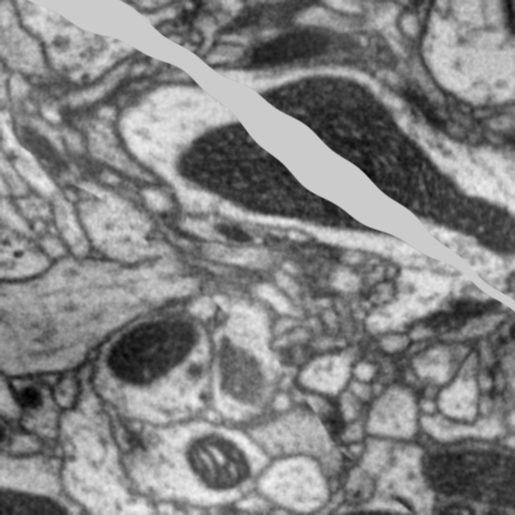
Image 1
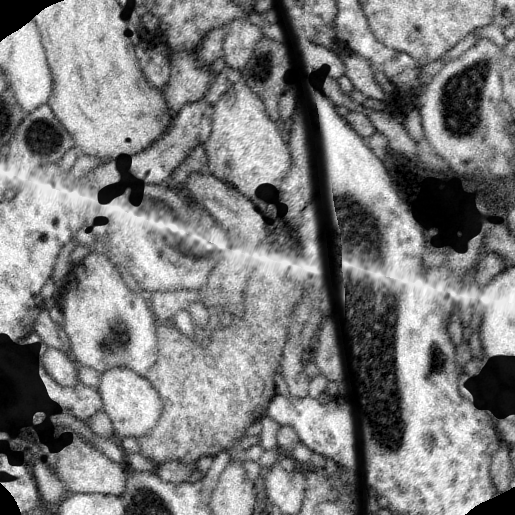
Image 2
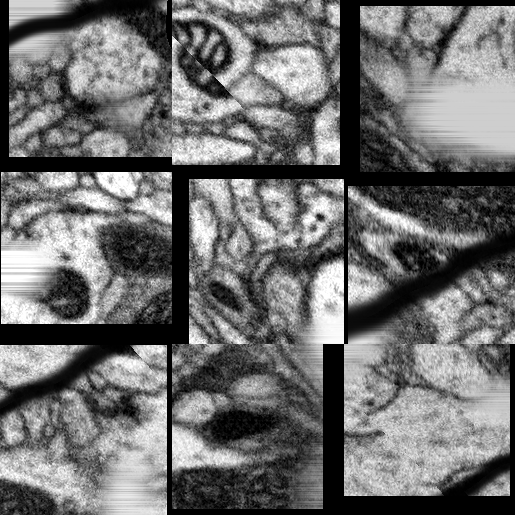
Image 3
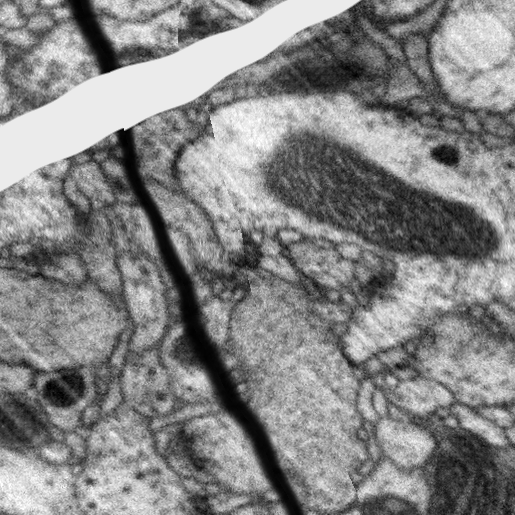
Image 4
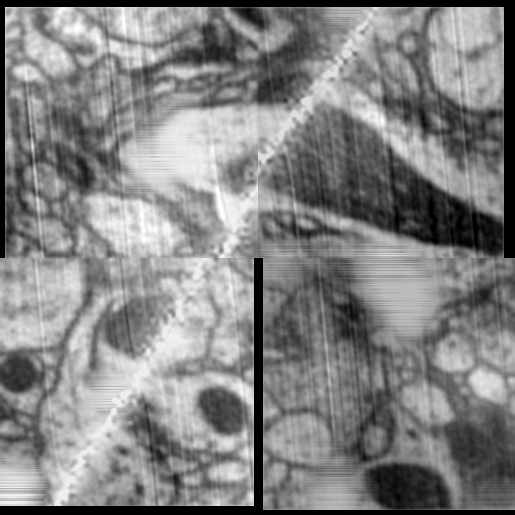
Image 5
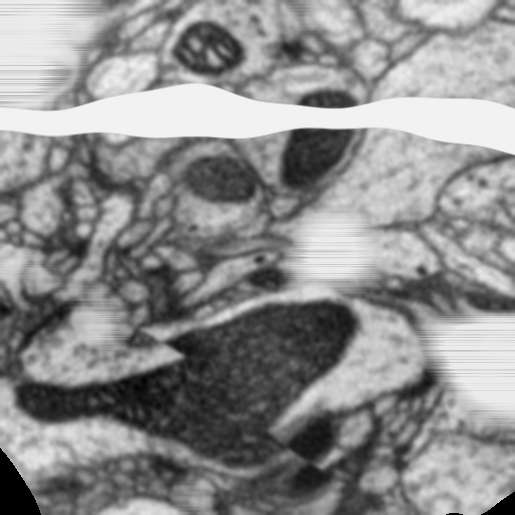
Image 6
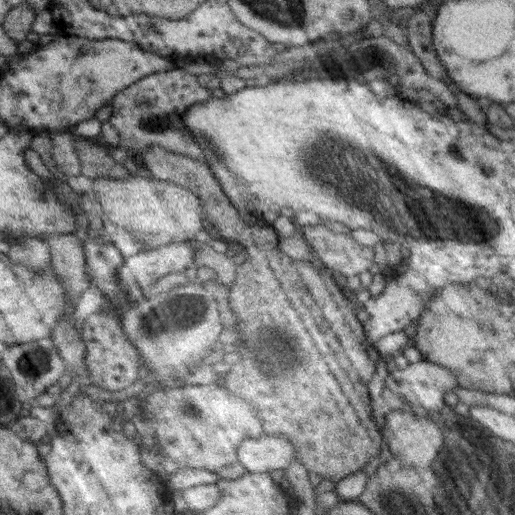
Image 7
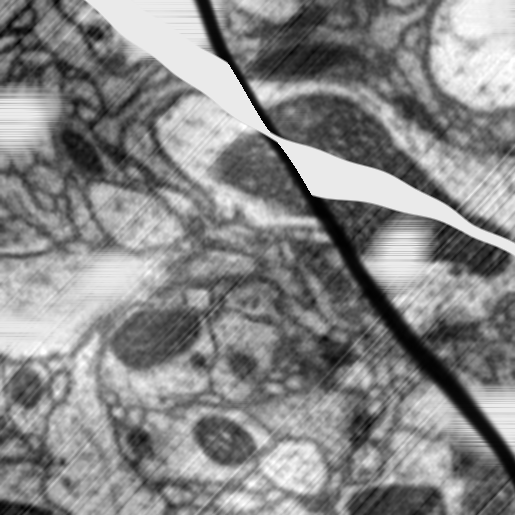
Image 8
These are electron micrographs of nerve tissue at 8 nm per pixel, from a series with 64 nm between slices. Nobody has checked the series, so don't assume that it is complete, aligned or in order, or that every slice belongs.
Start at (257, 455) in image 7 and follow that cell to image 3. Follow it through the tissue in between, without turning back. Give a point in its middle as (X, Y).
(301, 73)

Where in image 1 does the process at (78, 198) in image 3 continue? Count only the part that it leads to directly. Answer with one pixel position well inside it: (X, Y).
(491, 428)

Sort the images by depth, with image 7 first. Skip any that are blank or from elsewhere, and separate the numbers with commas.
7, 4, 2, 5, 8, 1, 6, 3

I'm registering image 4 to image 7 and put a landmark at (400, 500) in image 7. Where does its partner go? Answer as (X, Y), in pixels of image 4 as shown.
(390, 512)

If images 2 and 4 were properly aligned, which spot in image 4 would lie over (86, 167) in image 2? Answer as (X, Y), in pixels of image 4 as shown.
(116, 372)

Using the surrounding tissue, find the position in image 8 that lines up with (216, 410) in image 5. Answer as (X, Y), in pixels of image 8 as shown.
(217, 439)

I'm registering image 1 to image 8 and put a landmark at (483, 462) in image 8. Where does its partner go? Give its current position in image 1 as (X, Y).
(448, 476)

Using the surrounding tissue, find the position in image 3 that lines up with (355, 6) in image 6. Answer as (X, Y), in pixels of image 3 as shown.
(54, 422)

